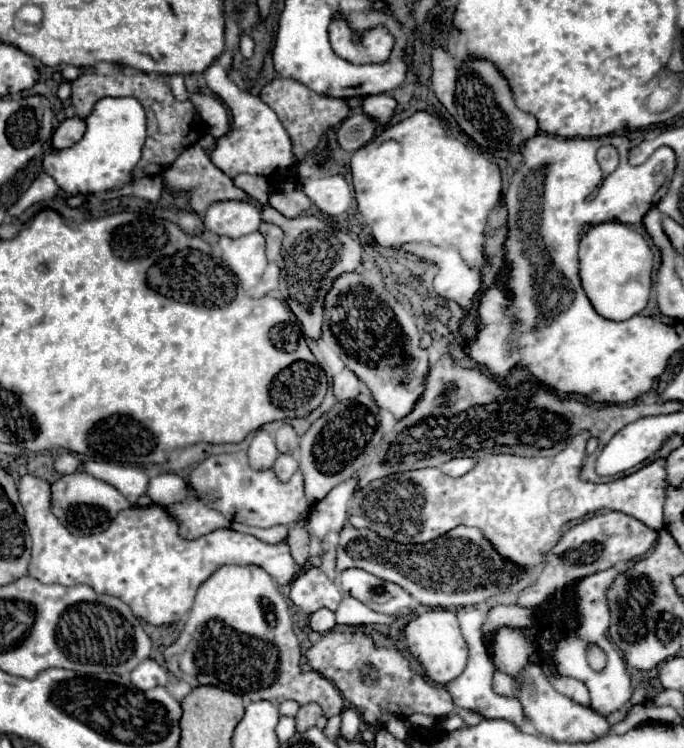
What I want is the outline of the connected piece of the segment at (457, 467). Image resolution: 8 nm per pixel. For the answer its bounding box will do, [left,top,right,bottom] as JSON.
[441,457,477,477]

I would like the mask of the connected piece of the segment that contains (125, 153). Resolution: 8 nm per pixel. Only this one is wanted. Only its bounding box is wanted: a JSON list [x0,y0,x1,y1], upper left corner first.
[43,97,146,195]

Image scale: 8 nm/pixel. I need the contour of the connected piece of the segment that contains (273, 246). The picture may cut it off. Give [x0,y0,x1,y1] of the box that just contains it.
[259,223,283,261]

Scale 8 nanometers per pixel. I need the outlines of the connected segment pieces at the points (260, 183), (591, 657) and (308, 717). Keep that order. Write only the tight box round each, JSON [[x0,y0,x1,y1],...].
[[233,175,269,203],[587,645,606,671],[295,703,325,731]]

